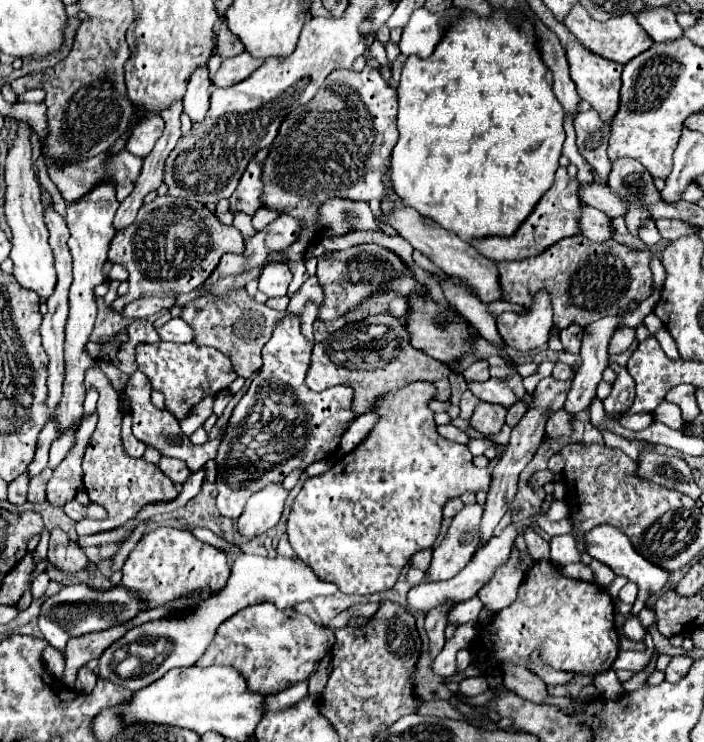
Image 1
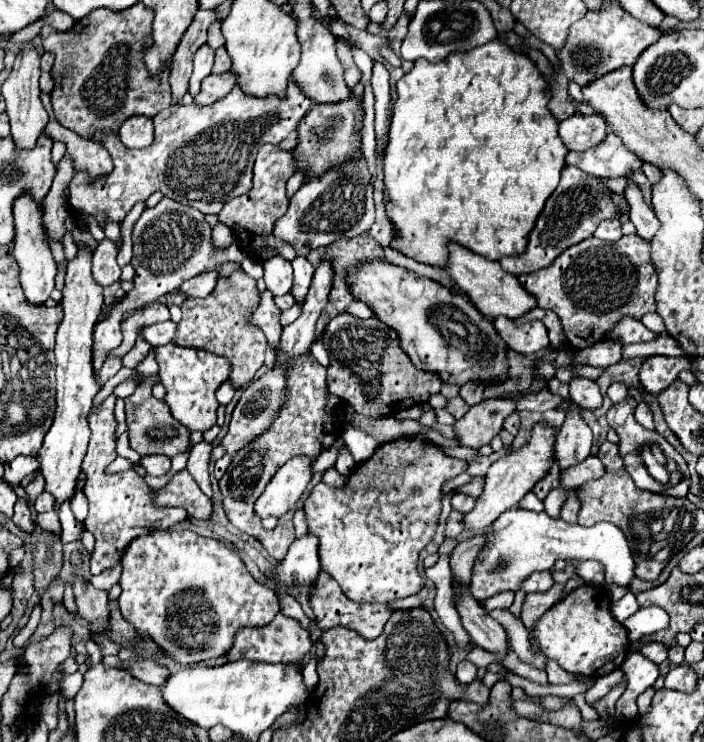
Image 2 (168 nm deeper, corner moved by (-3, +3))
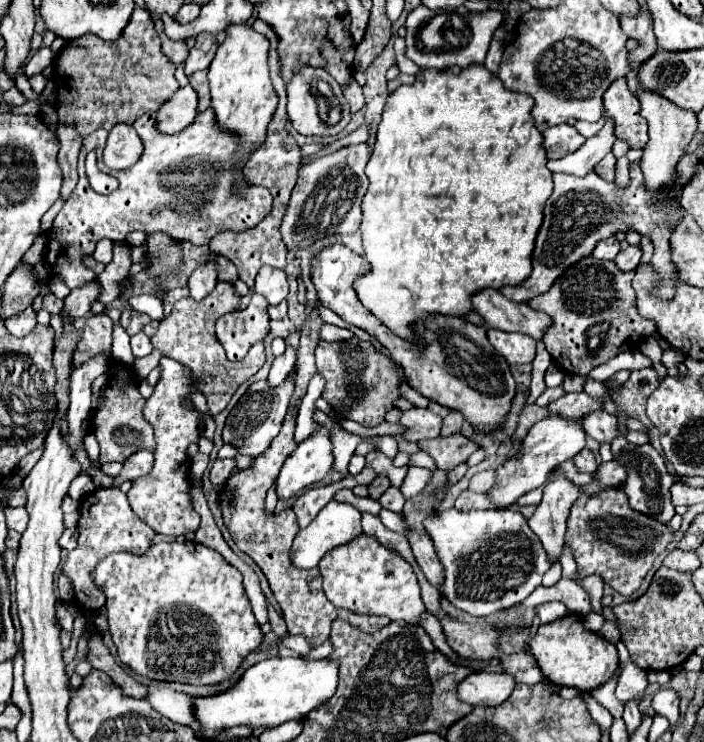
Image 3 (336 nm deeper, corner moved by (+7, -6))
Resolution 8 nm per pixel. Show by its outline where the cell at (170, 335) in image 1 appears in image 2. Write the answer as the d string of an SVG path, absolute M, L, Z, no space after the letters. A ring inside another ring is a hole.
M163 321L163 323L155 323L149 325L141 331L141 337L151 345L151 347L161 347L171 343L171 339L175 337L175 329L177 325L173 321Z

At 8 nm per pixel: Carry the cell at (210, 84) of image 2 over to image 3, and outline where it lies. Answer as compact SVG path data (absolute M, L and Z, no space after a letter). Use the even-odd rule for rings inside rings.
M193 86L179 88L157 114L157 128L163 134L177 134L199 116L199 96Z

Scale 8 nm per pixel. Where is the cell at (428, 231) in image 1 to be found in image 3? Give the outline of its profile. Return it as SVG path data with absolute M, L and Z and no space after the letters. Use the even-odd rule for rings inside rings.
M485 288L479 290L479 294L473 294L471 304L489 328L529 334L535 340L541 340L545 328L551 324L551 318L545 312L529 308L525 302L507 300L499 290L493 288Z

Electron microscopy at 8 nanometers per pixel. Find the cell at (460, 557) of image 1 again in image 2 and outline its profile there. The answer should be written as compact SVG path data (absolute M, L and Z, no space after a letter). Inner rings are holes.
M539 421L533 425L531 431L531 439L527 445L523 445L521 449L513 449L511 453L503 455L501 459L497 459L487 473L485 479L485 489L481 493L481 497L477 499L477 505L471 513L465 515L465 527L473 533L485 529L487 525L491 525L491 521L495 521L495 517L499 517L499 513L517 507L517 503L523 499L525 493L529 493L537 481L541 481L551 465L553 465L553 451L555 451L555 425L547 423L547 421Z

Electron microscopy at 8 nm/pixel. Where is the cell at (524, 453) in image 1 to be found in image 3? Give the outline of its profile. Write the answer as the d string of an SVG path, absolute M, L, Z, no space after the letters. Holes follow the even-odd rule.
M557 386L557 388L547 388L539 398L537 398L537 406L547 406L549 402L553 402L553 400L557 400L557 398L561 398L565 394L565 390L561 388L561 386Z

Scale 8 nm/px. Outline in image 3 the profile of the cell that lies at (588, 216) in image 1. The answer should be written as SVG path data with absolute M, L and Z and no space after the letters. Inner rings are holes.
M611 236L611 238L605 238L605 240L597 242L597 246L593 250L593 256L599 258L599 260L613 260L617 256L617 252L619 252L619 242L617 242L617 238Z

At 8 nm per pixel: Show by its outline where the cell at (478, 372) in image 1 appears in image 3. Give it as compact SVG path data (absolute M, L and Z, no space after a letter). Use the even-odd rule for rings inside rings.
M451 410L445 418L443 418L443 428L441 428L441 436L451 436L455 432L461 430L465 422L465 416L459 410Z

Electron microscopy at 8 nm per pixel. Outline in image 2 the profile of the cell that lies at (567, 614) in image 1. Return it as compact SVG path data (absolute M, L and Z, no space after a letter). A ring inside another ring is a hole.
M583 585L571 591L537 621L535 637L541 651L557 661L561 669L583 677L597 679L619 669L629 651L629 637L627 629L611 615L609 605L611 597L605 587Z

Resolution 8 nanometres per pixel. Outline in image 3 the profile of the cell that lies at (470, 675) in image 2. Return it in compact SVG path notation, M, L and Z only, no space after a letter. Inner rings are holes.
M473 672L457 686L457 698L467 704L497 706L509 698L515 682L503 672Z

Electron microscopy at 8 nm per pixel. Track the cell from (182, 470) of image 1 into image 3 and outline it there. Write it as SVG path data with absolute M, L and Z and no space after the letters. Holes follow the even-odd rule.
M139 450L139 452L135 452L131 458L127 458L127 460L123 462L123 470L121 470L121 474L115 478L113 486L119 486L119 484L125 482L125 480L137 480L137 478L149 474L151 468L153 468L153 452L149 452L149 450Z

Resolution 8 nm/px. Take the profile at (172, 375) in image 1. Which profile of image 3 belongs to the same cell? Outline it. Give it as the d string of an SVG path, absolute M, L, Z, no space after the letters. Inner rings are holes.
M161 358L159 362L161 368L161 378L153 388L151 398L145 402L143 414L149 424L155 428L155 438L157 438L157 450L155 450L155 466L153 470L137 478L127 492L131 510L145 522L149 524L155 532L159 534L171 534L171 536L181 536L181 534L191 534L197 532L199 528L199 514L191 506L189 498L189 466L191 462L187 460L187 446L191 442L197 442L201 436L199 424L203 422L203 412L199 412L193 402L191 402L191 390L197 390L201 382L197 382L185 366L171 358Z

